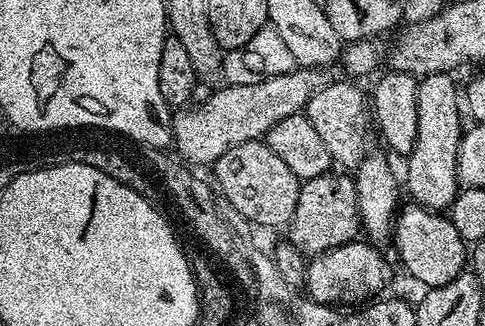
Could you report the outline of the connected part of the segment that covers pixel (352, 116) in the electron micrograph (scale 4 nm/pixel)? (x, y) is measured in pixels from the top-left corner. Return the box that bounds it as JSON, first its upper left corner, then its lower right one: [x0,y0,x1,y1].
[306,83,370,170]

